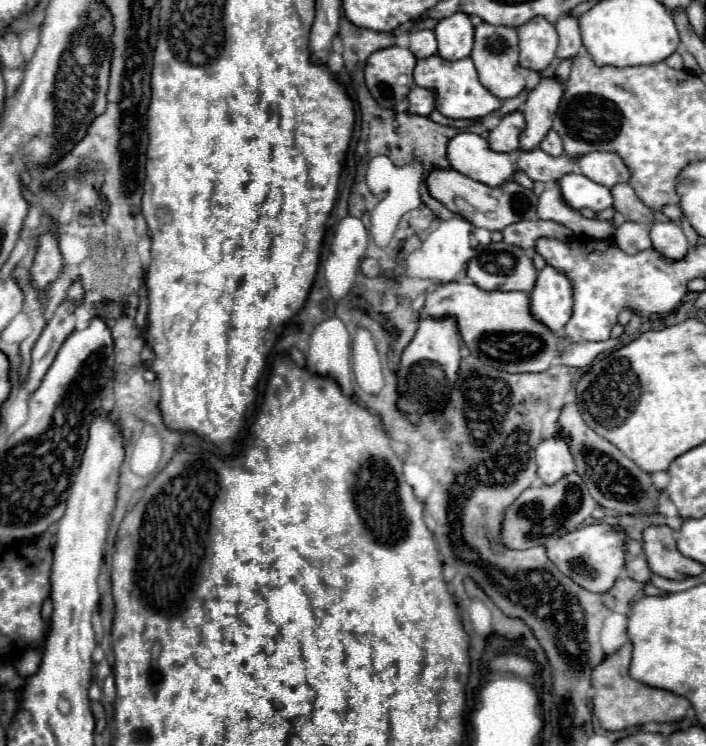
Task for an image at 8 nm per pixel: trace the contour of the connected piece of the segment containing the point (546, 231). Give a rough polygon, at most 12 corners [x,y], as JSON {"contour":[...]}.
{"contour":[[521,220],[501,230],[503,242],[531,250],[551,236],[571,240],[573,232],[557,222]]}

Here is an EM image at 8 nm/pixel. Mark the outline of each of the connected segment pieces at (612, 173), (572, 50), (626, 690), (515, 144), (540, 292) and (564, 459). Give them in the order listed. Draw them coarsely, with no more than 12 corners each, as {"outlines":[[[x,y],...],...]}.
{"outlines":[[[587,152],[575,162],[583,176],[607,188],[627,182],[613,152]],[[573,16],[555,22],[559,60],[571,60],[581,48],[579,24]],[[631,644],[593,670],[605,730],[679,722],[689,702],[627,672]],[[511,112],[489,132],[495,152],[519,148],[523,114]],[[545,266],[531,316],[551,332],[571,318],[571,282]],[[563,436],[535,452],[537,476],[547,486],[575,470]]]}

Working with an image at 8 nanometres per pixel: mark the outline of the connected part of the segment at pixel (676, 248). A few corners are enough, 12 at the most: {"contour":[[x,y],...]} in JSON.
{"contour":[[671,220],[653,222],[653,248],[679,258],[689,248],[683,230]]}

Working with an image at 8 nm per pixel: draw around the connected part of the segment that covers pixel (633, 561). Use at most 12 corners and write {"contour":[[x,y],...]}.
{"contour":[[643,556],[627,558],[625,574],[649,582],[651,570]]}

